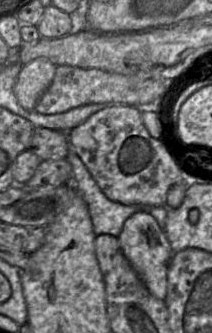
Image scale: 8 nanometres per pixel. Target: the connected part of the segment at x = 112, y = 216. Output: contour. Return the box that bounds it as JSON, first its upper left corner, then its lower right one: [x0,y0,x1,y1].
[66,146,150,237]

